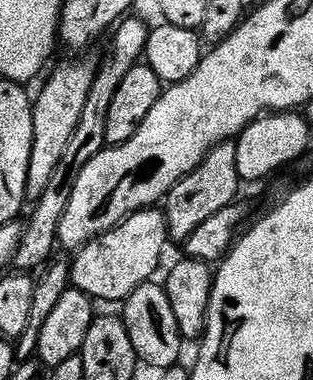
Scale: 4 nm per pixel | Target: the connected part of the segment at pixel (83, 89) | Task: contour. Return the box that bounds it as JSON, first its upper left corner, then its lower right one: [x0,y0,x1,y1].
[24,56,97,200]

